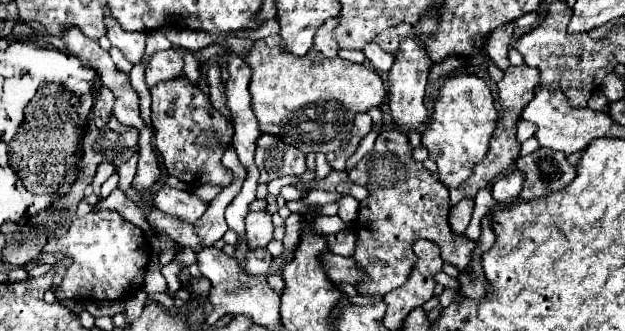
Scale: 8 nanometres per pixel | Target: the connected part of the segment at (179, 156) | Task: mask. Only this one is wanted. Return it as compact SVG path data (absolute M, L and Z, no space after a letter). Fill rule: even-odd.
M185 74L159 82L151 88L151 96L151 122L155 126L155 142L157 150L163 156L167 172L187 182L189 186L229 186L233 182L233 172L223 168L221 158L233 140L233 124L211 106L211 100L203 92L197 92L197 84L193 84ZM203 132L211 134L207 142L197 140L197 136Z

